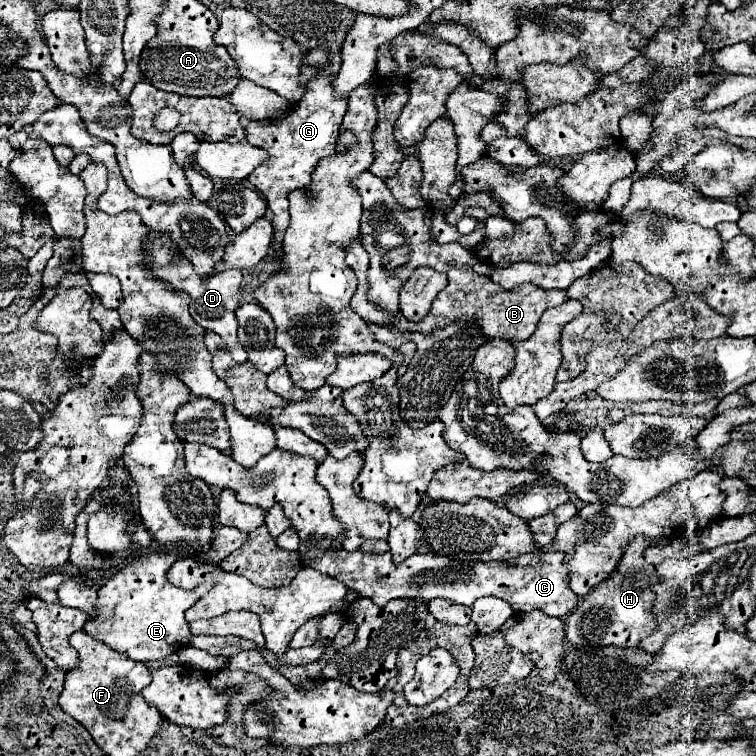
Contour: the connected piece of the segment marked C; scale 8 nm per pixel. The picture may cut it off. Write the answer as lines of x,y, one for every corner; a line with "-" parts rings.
311,550
305,562
323,574
329,574
343,582
349,590
355,590
361,598
373,600
377,606
383,606
395,598
447,598
463,606
473,606
477,598
497,596
515,612
531,612
541,610
547,616
565,616
575,610
577,596
569,592
569,576
563,566
561,552
531,552
517,556
507,562
461,562
451,560
447,556
435,554
413,554
401,566
391,562
391,554
365,554
361,550
327,550
327,554
319,554
319,550

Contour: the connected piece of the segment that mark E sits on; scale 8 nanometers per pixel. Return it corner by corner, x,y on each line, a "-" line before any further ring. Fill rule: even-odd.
173,548
173,550
155,550
143,552
133,558
127,566
119,568
97,592
97,612
99,616
85,622
83,630
109,644
111,648
127,654
133,660
149,662
167,658
177,652
181,646
191,642
189,624
185,622
185,612
199,602
199,598
213,587
210,582
204,582
193,590
181,590
167,582
167,570
175,558
189,556
187,548

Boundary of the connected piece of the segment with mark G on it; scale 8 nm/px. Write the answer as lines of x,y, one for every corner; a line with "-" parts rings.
333,76
313,78
301,98
301,102
281,122
275,122
273,126
269,126
269,121
251,121
245,128
247,142
251,146
267,150
267,154
269,154
267,162
259,164
249,174
247,180
265,196
267,206
273,212
271,224
275,228
275,232
273,232
275,242
283,242
285,230
289,226
287,194
291,194
295,190
307,190
307,186
311,186
311,174
315,172
315,166
323,158
337,152
335,142
337,142
339,130
341,130
341,120
347,110
347,100
333,96
331,80
333,80

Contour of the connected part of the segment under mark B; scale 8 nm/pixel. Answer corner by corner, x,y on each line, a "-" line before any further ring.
355,240
347,248
345,262
359,278
359,286
357,286
357,292
355,292
353,300
351,300
351,308
371,324
381,324
381,326
391,326
393,324
403,332
431,334
431,330
455,324
457,320
463,320
463,322
475,320
475,324
483,330
483,336
487,336
487,338
501,338
501,340
517,340
517,342
521,342
521,340
527,340
535,332
535,326
537,326
541,314
547,308
559,306
565,300
569,300
565,290
539,290
537,286
517,286
515,290
503,290
499,284
495,284
493,280
489,280
485,276
475,274
473,270
461,270
461,268
453,266
447,272
449,284
441,292
441,298
435,298
435,302
433,302
429,314
425,316
425,320
415,324
415,322
403,318
401,312
387,314
387,310
381,310
381,306
375,306
373,302
369,302
369,298
367,298
367,290
369,290
369,280
367,280
369,254
361,246
361,240

